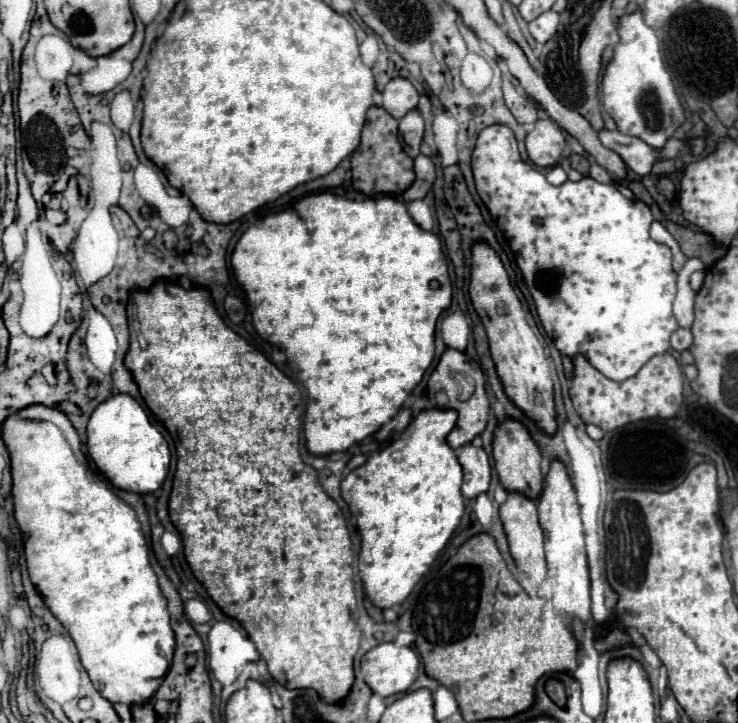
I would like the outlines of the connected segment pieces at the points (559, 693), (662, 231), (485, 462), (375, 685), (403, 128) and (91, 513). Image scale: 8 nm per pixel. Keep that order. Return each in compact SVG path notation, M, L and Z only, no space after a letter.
M548 680L546 684L546 692L548 696L558 704L558 706L564 706L566 704L566 694L564 694L564 686L556 680Z
M654 222L654 224L650 226L650 236L652 236L656 242L666 244L670 250L672 250L672 248L680 248L680 246L678 246L678 242L670 236L670 232L668 232L660 222Z
M472 444L462 446L458 460L464 468L464 484L462 484L462 496L464 498L476 498L478 494L484 494L490 486L490 460L484 452L484 448L476 448Z
M382 642L362 658L364 680L372 692L382 698L406 692L418 678L418 668L418 654L412 648L400 648L394 642Z
M410 110L402 120L400 120L400 142L406 146L406 154L410 158L416 158L420 154L420 144L424 136L424 118L420 116L418 110Z
M28 406L28 410L20 410L20 414L14 414L12 418L8 418L8 422L4 422L4 443L8 446L10 455L10 472L12 476L11 496L14 503L14 518L18 524L18 530L24 536L24 554L26 554L26 564L28 564L28 574L32 584L36 586L38 594L42 596L44 604L48 606L48 610L60 620L60 624L64 626L64 630L70 634L70 638L74 640L82 666L86 668L92 684L96 686L96 690L112 704L126 704L126 706L142 706L146 704L156 690L160 688L160 678L166 676L172 658L174 658L174 632L170 626L170 616L166 610L166 598L160 592L158 586L158 578L150 566L148 560L148 546L146 546L146 538L142 534L140 522L134 516L132 506L128 506L124 500L118 498L118 494L114 492L108 482L100 478L90 469L88 458L84 456L82 448L80 448L80 438L78 432L74 430L72 422L68 420L68 416L64 412L60 412L58 408L48 408L48 406Z

